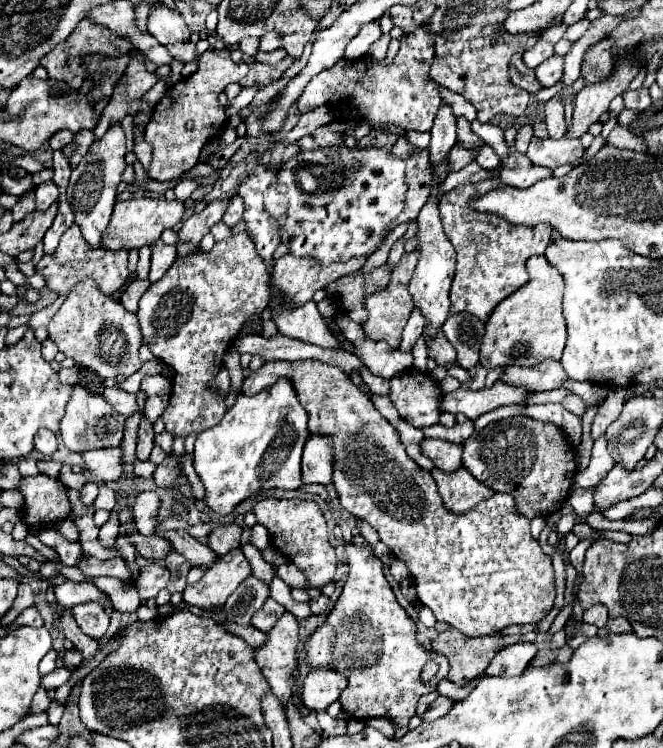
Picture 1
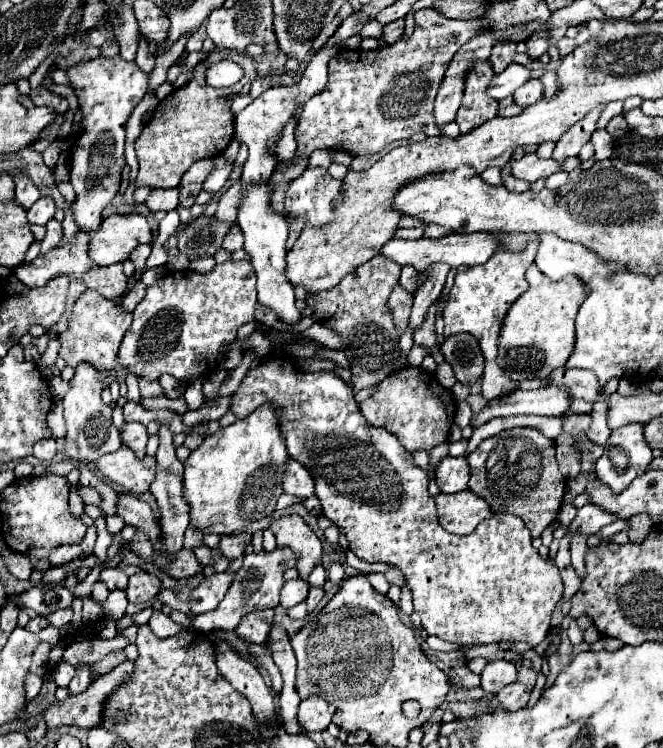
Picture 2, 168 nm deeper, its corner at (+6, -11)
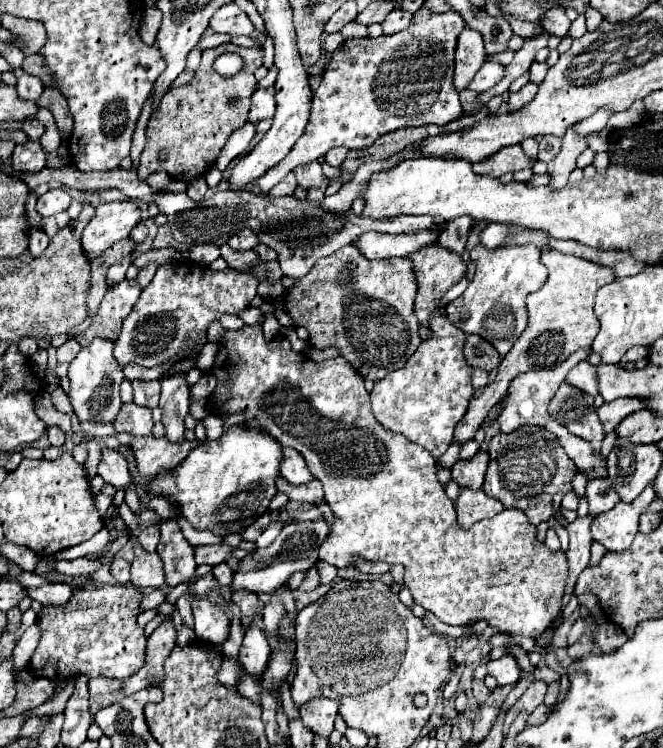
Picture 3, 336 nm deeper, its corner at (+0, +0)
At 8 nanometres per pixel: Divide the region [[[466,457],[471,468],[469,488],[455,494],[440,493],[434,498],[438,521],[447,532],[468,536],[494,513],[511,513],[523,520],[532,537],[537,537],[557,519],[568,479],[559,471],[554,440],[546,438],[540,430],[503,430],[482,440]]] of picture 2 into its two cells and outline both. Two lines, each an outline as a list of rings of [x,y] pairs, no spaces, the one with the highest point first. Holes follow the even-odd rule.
[[[513,427],[482,440],[475,451],[467,452],[471,468],[469,488],[483,498],[493,513],[516,514],[532,537],[552,525],[564,501],[568,479],[561,474],[554,440],[531,427]]]
[[[468,489],[455,494],[440,493],[439,496],[436,496],[434,499],[436,502],[438,521],[442,528],[450,532],[450,534],[468,536],[477,529],[481,521],[491,518],[494,514],[486,500],[480,498]]]

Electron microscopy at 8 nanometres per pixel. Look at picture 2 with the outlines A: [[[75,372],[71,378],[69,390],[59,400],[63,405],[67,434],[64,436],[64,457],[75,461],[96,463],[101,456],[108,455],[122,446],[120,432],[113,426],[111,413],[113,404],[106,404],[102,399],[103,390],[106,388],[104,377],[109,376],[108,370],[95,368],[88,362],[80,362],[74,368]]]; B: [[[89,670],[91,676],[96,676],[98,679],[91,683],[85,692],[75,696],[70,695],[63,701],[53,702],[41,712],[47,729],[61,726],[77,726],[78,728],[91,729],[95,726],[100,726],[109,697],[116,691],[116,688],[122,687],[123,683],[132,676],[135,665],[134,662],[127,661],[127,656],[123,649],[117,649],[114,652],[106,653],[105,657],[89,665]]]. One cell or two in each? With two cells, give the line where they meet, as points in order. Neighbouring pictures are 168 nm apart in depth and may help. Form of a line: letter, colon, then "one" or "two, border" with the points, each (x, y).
A: one
B: two, border (126, 661), (121, 662), (99, 679)

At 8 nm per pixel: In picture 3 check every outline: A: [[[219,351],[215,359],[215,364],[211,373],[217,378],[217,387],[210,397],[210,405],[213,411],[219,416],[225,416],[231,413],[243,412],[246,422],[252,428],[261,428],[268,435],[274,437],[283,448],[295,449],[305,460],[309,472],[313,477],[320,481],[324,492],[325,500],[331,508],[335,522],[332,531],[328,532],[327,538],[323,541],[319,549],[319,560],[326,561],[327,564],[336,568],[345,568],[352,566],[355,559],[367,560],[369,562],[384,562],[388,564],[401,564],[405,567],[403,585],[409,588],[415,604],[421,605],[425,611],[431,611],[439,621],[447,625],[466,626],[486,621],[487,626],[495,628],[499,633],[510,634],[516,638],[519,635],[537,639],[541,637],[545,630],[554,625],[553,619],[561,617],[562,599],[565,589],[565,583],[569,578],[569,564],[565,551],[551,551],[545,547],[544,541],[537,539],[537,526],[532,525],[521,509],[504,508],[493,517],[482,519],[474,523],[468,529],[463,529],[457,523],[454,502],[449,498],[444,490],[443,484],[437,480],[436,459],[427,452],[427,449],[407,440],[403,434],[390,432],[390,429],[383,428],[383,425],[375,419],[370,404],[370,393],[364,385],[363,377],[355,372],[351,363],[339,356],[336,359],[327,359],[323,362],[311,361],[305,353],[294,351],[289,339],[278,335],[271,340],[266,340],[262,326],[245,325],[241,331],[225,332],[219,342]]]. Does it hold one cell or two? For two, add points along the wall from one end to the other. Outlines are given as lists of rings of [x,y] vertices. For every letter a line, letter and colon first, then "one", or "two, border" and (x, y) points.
A: one

